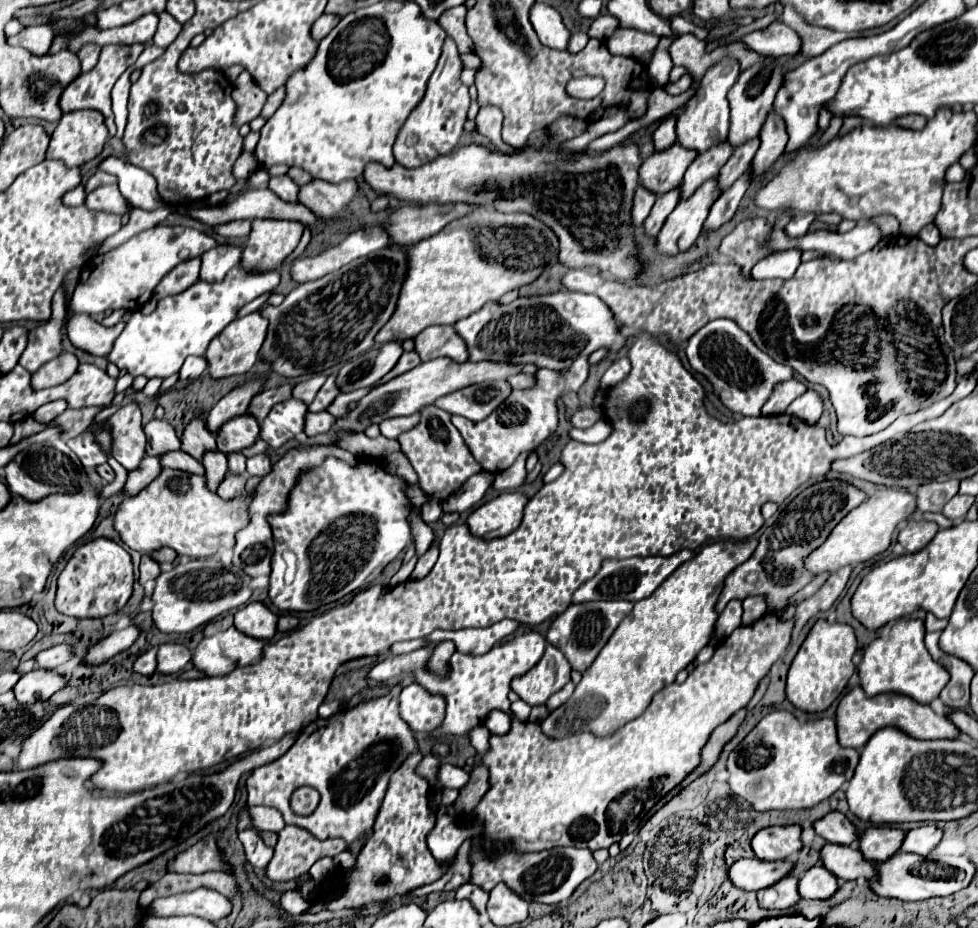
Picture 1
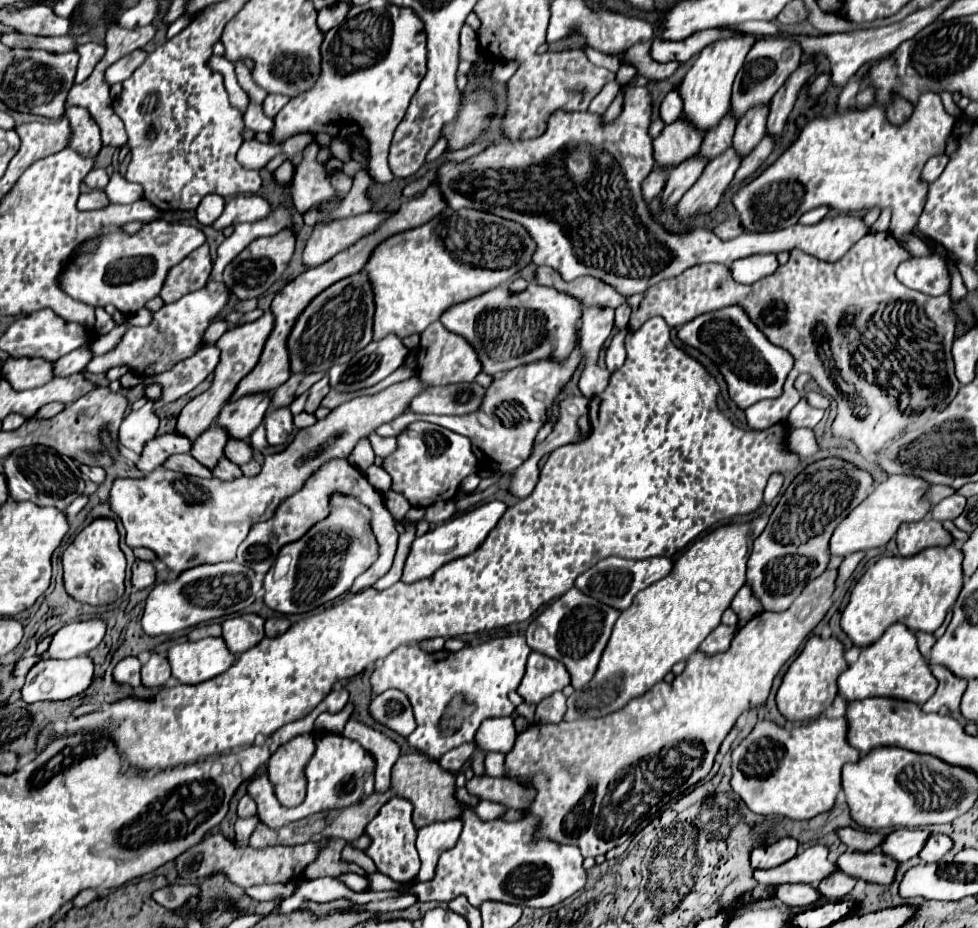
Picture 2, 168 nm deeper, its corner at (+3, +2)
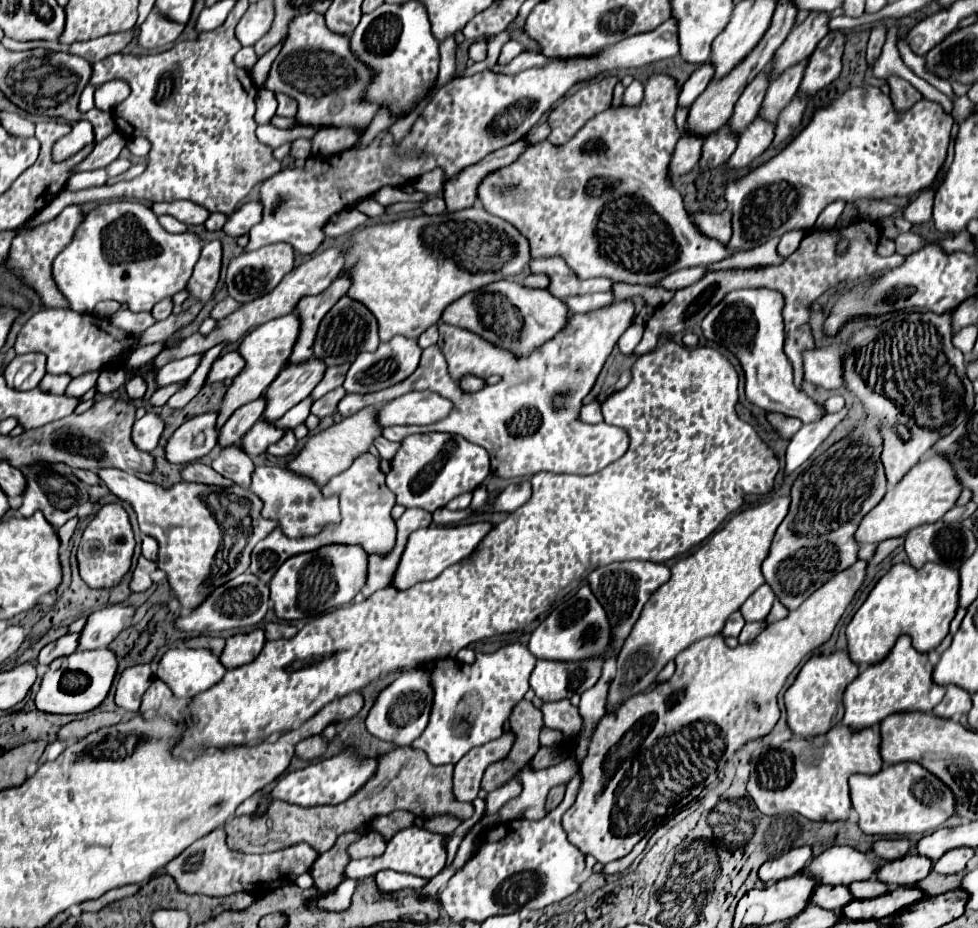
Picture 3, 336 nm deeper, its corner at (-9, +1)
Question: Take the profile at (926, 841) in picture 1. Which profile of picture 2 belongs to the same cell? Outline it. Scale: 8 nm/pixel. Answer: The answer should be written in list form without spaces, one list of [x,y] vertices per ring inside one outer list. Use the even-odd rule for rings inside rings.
[[[931,834],[919,854],[921,862],[937,862],[941,856],[945,856],[949,852],[949,848],[953,846],[951,838],[945,834]]]

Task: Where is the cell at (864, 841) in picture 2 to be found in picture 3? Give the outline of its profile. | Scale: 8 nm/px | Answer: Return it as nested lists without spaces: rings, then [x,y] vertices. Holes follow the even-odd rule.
[[[881,839],[873,845],[873,851],[877,857],[881,857],[885,863],[889,863],[889,861],[909,855],[913,847],[915,847],[915,843],[909,839]]]

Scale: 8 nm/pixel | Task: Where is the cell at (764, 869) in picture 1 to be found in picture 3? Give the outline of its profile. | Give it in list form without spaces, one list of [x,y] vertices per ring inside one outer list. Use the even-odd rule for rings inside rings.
[[[831,847],[819,857],[815,857],[807,871],[829,885],[851,885],[855,881],[867,881],[877,873],[877,861],[869,859],[865,853],[859,853],[851,847]]]

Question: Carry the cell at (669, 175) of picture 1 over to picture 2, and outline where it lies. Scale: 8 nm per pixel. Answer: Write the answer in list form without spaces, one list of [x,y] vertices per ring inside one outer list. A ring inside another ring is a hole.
[[[679,118],[677,122],[665,126],[661,136],[653,140],[653,156],[655,164],[671,170],[673,166],[685,162],[693,154],[699,154],[703,134],[699,130],[693,130],[689,122]]]

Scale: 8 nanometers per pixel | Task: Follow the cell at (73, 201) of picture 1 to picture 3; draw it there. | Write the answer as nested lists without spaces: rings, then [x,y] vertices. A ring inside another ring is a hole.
[[[113,201],[99,205],[83,219],[81,227],[77,227],[75,231],[75,239],[53,261],[53,281],[57,281],[57,289],[61,291],[61,295],[65,295],[69,309],[77,313],[93,313],[93,307],[105,299],[127,303],[131,311],[151,311],[153,305],[161,299],[173,297],[175,293],[185,289],[199,253],[201,247],[195,233],[167,233],[159,225],[157,215],[143,203]]]

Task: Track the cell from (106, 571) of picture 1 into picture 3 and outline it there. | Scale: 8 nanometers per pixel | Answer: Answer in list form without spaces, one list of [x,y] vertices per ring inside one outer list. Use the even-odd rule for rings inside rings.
[[[119,503],[103,505],[85,527],[83,539],[77,549],[81,579],[93,589],[101,589],[101,587],[109,589],[117,585],[131,567],[133,549],[135,549],[135,539],[133,539],[133,529],[131,529],[127,511]]]

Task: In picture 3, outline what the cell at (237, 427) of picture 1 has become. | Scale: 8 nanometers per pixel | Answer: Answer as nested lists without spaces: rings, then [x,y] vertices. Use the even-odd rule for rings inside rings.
[[[313,357],[297,365],[293,363],[287,365],[273,381],[273,385],[265,391],[267,409],[263,417],[267,421],[277,421],[279,417],[283,417],[293,405],[311,395],[311,391],[323,379],[323,373],[325,373],[325,363]]]

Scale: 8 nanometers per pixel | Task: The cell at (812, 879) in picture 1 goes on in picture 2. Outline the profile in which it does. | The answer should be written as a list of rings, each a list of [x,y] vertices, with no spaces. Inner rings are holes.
[[[835,870],[829,878],[823,878],[817,884],[817,890],[827,900],[839,900],[845,894],[849,894],[853,890],[853,886],[855,886],[855,878],[849,878],[847,874]]]

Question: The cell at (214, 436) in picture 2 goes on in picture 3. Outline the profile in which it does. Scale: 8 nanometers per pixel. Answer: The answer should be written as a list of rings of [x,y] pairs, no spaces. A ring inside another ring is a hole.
[[[265,397],[261,399],[255,399],[243,407],[239,407],[231,417],[229,421],[221,427],[221,433],[219,433],[219,445],[221,447],[227,447],[227,445],[233,445],[237,443],[263,415],[265,411]]]

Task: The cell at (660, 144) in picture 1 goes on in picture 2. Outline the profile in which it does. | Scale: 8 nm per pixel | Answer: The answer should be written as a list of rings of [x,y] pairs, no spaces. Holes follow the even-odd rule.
[[[673,90],[661,104],[661,120],[663,124],[673,124],[679,118],[681,118],[681,96],[677,90]]]

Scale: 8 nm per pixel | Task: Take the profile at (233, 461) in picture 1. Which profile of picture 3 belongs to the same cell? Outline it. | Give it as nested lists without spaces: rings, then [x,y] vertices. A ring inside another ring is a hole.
[[[259,419],[259,421],[251,427],[251,431],[243,437],[243,443],[241,443],[241,445],[243,445],[243,449],[245,449],[251,457],[255,457],[255,455],[265,453],[267,447],[273,445],[273,443],[277,443],[283,435],[285,435],[285,429],[277,429],[275,423],[267,421],[267,419]]]

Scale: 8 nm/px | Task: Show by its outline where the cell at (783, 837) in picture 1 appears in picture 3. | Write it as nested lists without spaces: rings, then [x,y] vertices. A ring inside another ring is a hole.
[[[797,847],[781,855],[779,859],[763,863],[759,869],[759,879],[763,883],[769,883],[769,881],[781,881],[793,877],[807,865],[809,859],[811,859],[811,847]]]

